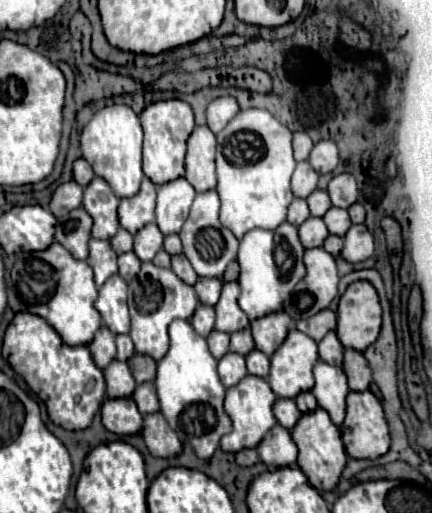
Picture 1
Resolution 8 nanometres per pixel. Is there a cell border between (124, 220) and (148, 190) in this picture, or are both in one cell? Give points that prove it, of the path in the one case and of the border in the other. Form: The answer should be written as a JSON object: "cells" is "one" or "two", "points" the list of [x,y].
{"cells":"one","points":[[125,220],[135,206],[152,194]]}

